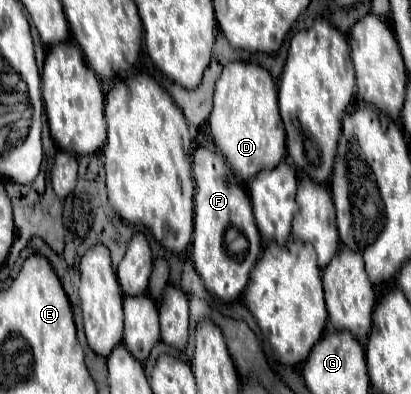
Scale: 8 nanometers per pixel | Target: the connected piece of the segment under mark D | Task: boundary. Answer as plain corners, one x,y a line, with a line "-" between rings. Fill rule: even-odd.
231,62
223,68
215,86
209,134
241,182
251,180
257,170
277,166
285,158
285,128
277,110
277,86
267,68
249,62

